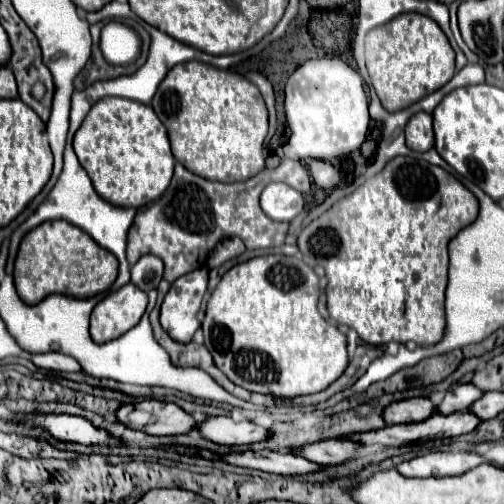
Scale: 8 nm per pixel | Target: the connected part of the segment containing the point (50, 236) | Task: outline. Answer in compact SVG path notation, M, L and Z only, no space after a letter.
M49 220L27 232L15 258L15 288L25 304L37 304L49 294L91 298L105 292L117 278L117 258L103 250L89 234L65 220Z

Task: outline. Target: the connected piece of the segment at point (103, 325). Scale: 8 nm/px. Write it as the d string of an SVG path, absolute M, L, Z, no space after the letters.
M125 284L105 296L91 312L91 338L99 344L133 328L147 308L147 296L135 284Z

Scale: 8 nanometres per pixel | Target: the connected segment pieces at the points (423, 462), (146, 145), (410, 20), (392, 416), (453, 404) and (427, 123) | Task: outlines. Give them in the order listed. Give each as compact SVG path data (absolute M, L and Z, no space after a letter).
M429 452L425 456L417 456L407 462L401 462L397 466L397 472L407 478L459 476L483 462L485 458L473 452Z
M103 98L97 104L93 104L89 114L85 116L81 128L77 130L77 134L73 138L73 150L75 150L81 166L85 168L87 176L91 178L95 192L115 206L139 208L147 202L153 202L155 198L159 198L165 192L165 188L169 186L171 176L173 176L175 158L169 148L167 130L151 106L135 102L135 100Z
M399 14L365 38L366 67L385 110L397 112L447 84L455 74L455 52L439 24L421 14Z
M407 398L389 404L383 410L383 420L387 426L403 422L419 422L433 414L433 404L429 398Z
M461 384L461 386L453 386L443 402L439 406L435 406L437 414L453 414L453 412L465 412L469 408L469 404L473 404L473 400L481 398L483 392L479 392L479 388L473 388L473 384Z
M417 112L411 116L411 120L405 126L405 136L407 136L407 146L415 152L427 152L433 148L433 128L431 128L431 114L427 112Z

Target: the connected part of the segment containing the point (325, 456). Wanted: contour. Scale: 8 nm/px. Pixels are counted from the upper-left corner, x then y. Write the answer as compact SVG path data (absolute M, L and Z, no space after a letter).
M319 440L313 444L305 444L299 448L289 448L291 454L303 456L309 462L315 464L339 464L347 458L353 456L353 452L359 446L353 442L343 442L343 440Z

